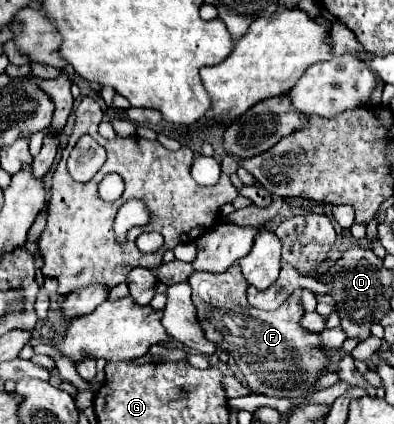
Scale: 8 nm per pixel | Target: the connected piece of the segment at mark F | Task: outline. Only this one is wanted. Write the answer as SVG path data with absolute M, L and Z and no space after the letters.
M231 265L231 269L223 273L193 273L193 305L205 337L235 359L253 393L287 399L307 395L329 359L325 351L319 349L319 335L309 333L299 325L299 319L305 313L299 303L301 289L295 289L275 311L251 307L245 289L247 281L237 265Z

